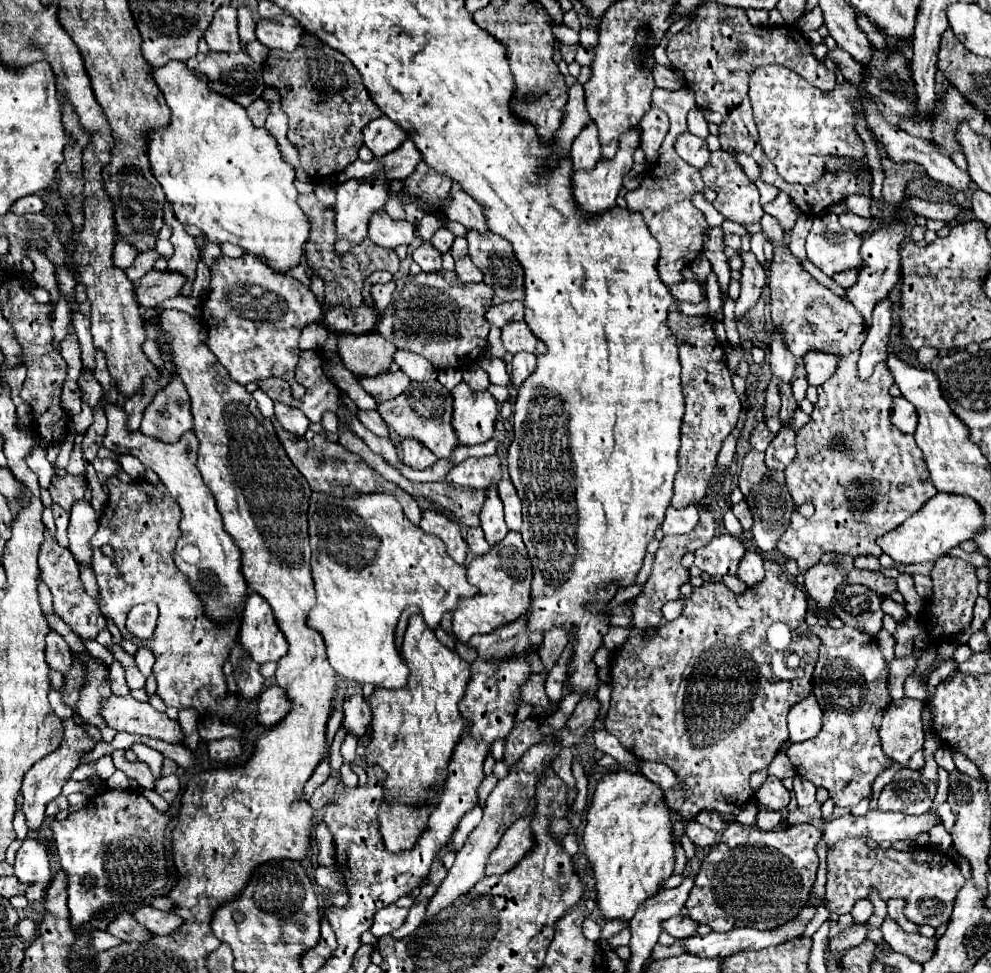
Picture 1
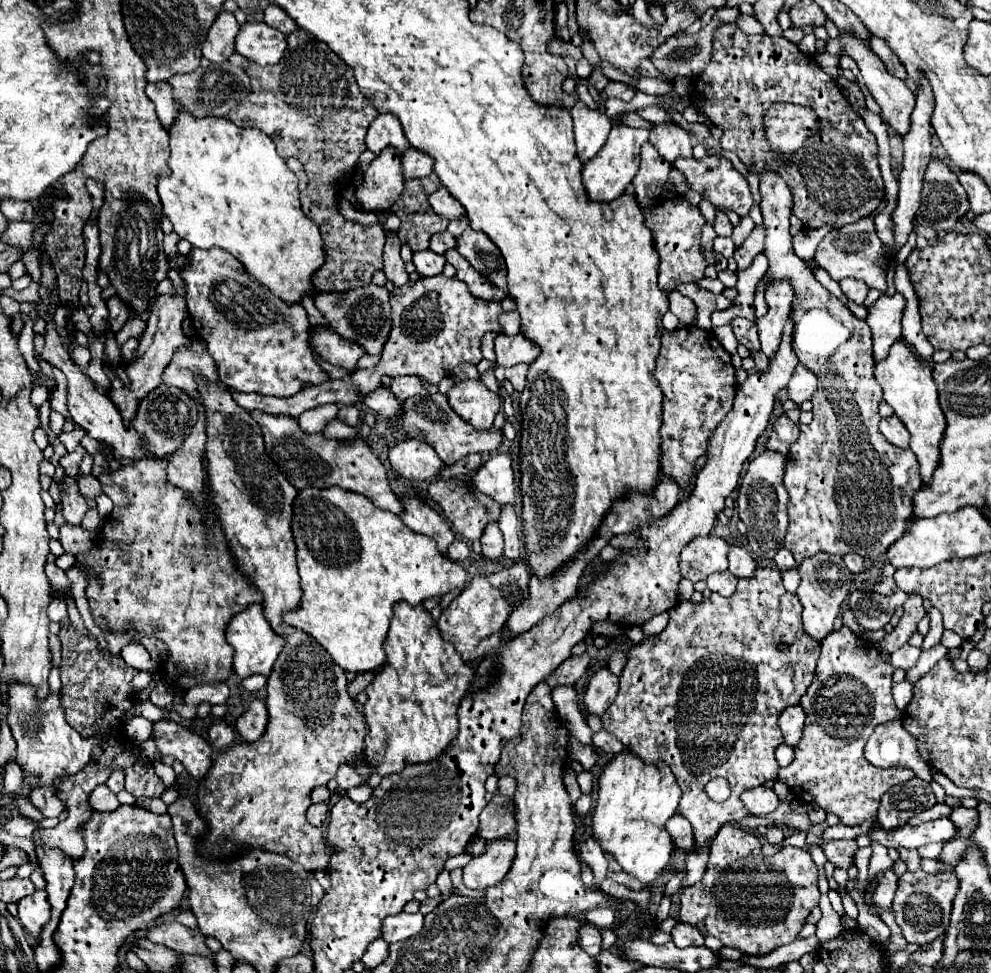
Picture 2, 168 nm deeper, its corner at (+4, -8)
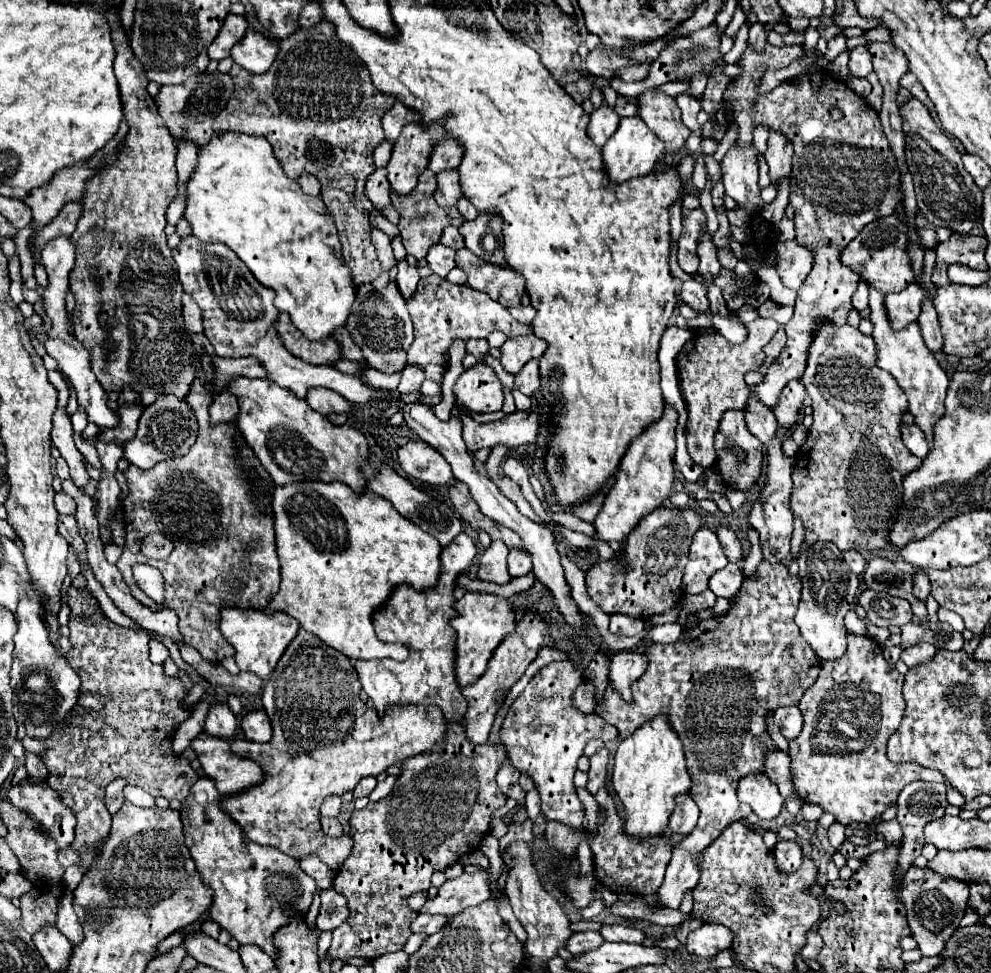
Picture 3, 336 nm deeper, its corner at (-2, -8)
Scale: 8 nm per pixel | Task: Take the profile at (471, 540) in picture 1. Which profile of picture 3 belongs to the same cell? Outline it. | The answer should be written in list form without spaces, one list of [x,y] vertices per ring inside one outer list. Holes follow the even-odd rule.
[[[460,533],[454,541],[442,549],[442,577],[438,577],[438,585],[434,589],[426,589],[426,593],[418,593],[408,585],[400,585],[386,601],[384,609],[374,613],[374,629],[376,635],[384,643],[402,643],[408,647],[410,655],[406,661],[394,661],[390,657],[378,661],[356,661],[354,667],[358,671],[362,689],[374,703],[378,715],[384,713],[388,705],[438,705],[444,711],[446,721],[460,721],[466,713],[466,699],[462,697],[456,677],[454,677],[454,627],[450,619],[456,615],[454,609],[454,587],[456,577],[464,571],[474,557],[478,555],[476,543],[470,535]]]

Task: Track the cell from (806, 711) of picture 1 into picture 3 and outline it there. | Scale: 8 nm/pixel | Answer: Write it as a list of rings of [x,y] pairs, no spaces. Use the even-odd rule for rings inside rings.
[[[778,707],[774,711],[774,723],[780,727],[782,735],[790,741],[798,737],[802,729],[802,713],[798,707]]]

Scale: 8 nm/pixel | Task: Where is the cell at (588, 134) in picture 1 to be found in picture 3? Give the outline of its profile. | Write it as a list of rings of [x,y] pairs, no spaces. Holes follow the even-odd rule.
[[[602,103],[598,109],[594,109],[594,113],[590,115],[590,125],[588,125],[588,135],[590,139],[602,147],[612,133],[618,129],[620,117],[614,113],[612,107],[608,107],[606,103]]]

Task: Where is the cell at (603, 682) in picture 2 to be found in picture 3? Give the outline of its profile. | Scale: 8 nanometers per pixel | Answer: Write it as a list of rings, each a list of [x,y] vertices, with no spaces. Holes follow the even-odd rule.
[[[618,651],[612,655],[610,679],[626,703],[632,703],[630,685],[646,671],[646,655],[636,651]]]

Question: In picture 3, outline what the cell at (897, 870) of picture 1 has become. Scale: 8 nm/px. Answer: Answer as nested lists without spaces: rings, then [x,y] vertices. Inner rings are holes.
[[[911,866],[904,876],[904,885],[900,889],[902,903],[908,911],[908,925],[912,937],[918,943],[922,955],[938,955],[944,949],[944,941],[958,929],[960,919],[964,917],[968,903],[968,883],[958,879],[942,879],[928,867]]]

